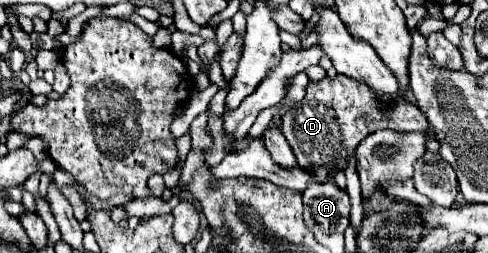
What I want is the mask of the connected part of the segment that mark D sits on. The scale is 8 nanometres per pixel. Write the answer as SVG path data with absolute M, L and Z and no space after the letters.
M339 74L335 80L323 78L319 82L309 82L305 88L305 98L285 112L281 132L293 148L297 164L305 172L311 172L315 180L325 182L335 180L335 174L345 168L349 156L355 154L355 148L365 136L383 128L423 132L429 128L429 122L415 104L405 104L401 100L383 104L365 84Z

